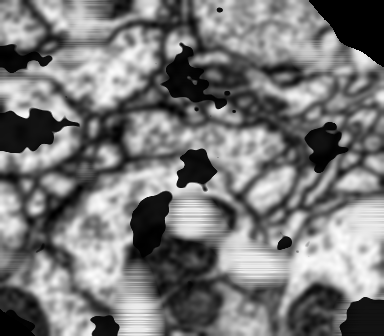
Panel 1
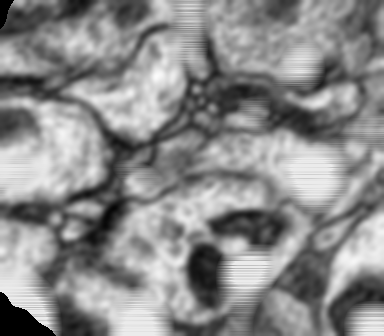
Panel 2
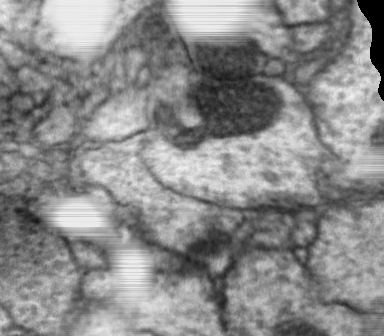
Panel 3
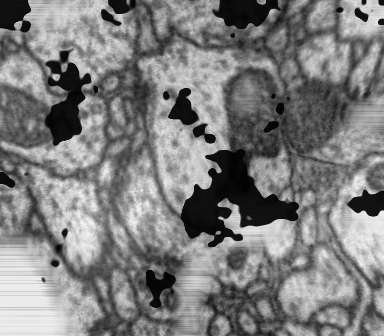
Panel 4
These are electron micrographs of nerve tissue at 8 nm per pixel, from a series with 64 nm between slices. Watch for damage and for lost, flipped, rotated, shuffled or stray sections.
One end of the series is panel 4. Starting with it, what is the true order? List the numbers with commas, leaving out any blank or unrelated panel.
4, 3, 1, 2

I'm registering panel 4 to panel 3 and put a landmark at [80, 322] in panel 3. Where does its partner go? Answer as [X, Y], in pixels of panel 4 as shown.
[88, 331]

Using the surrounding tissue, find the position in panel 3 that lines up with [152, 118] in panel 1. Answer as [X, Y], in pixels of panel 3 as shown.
[165, 230]

